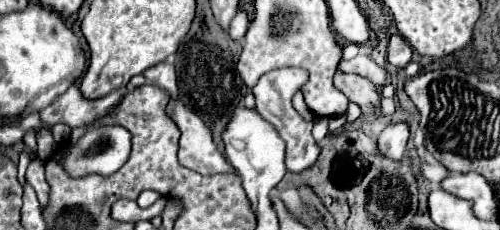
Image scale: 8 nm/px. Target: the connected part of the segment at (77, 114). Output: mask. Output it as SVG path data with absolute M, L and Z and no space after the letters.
M71 85L63 95L59 95L51 107L41 111L41 119L47 125L65 123L67 127L79 127L79 125L91 125L91 121L97 121L99 117L105 117L113 107L121 103L125 95L125 89L117 89L109 93L107 97L101 97L97 101L87 101L81 97L79 87Z

